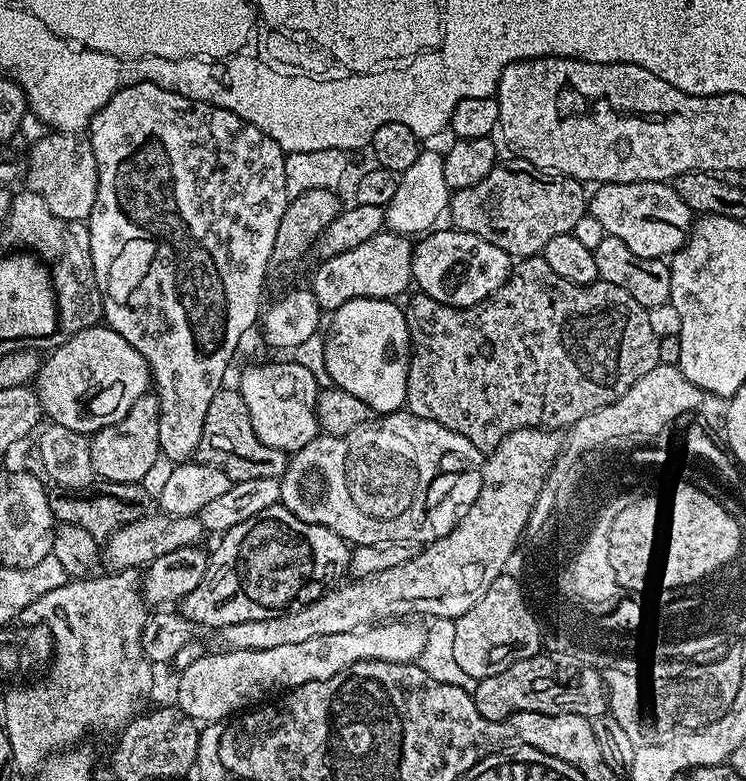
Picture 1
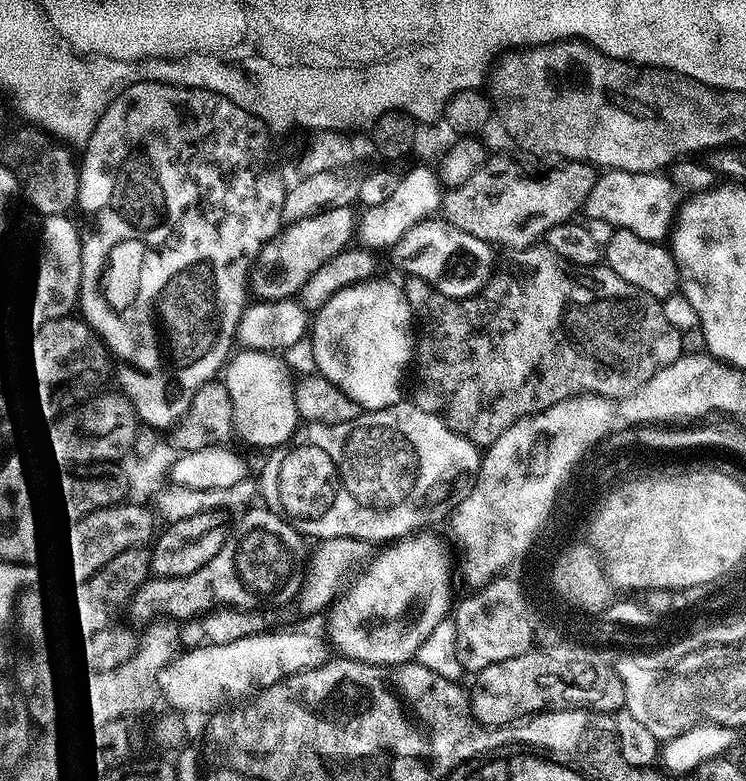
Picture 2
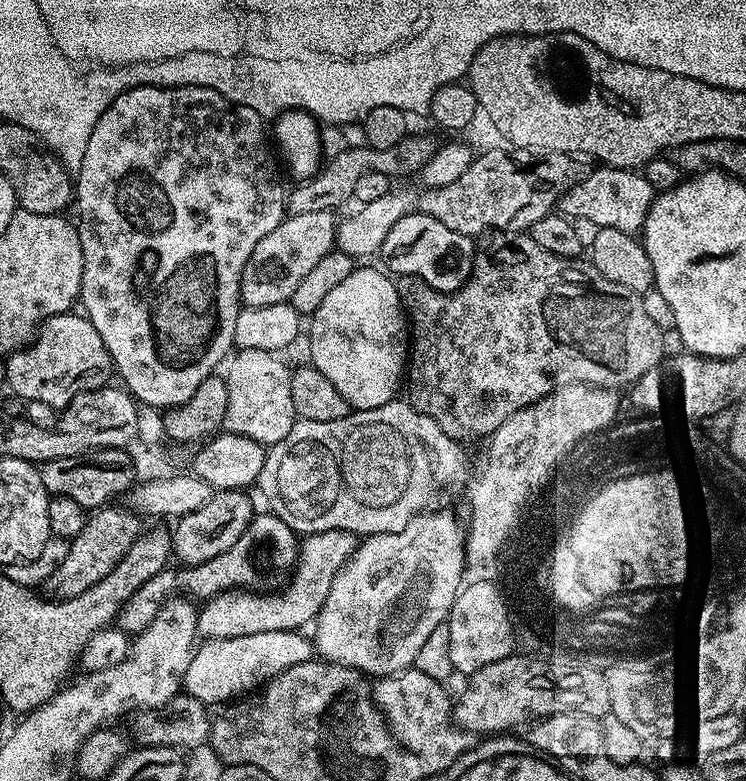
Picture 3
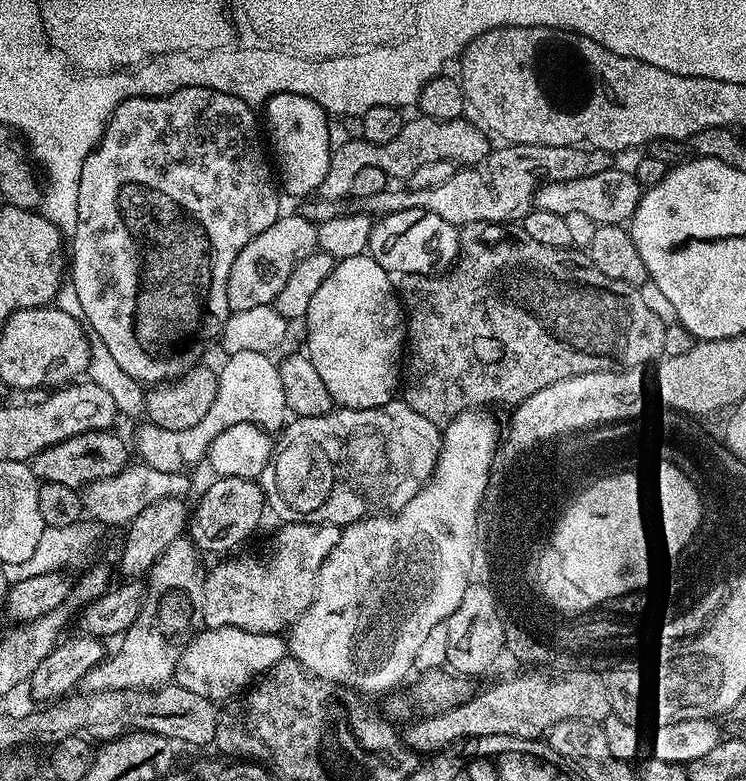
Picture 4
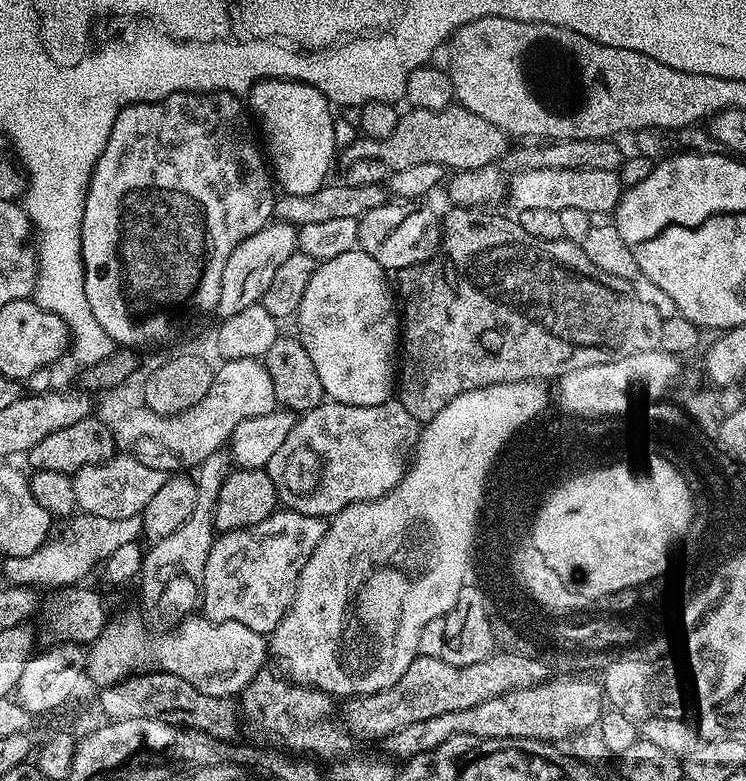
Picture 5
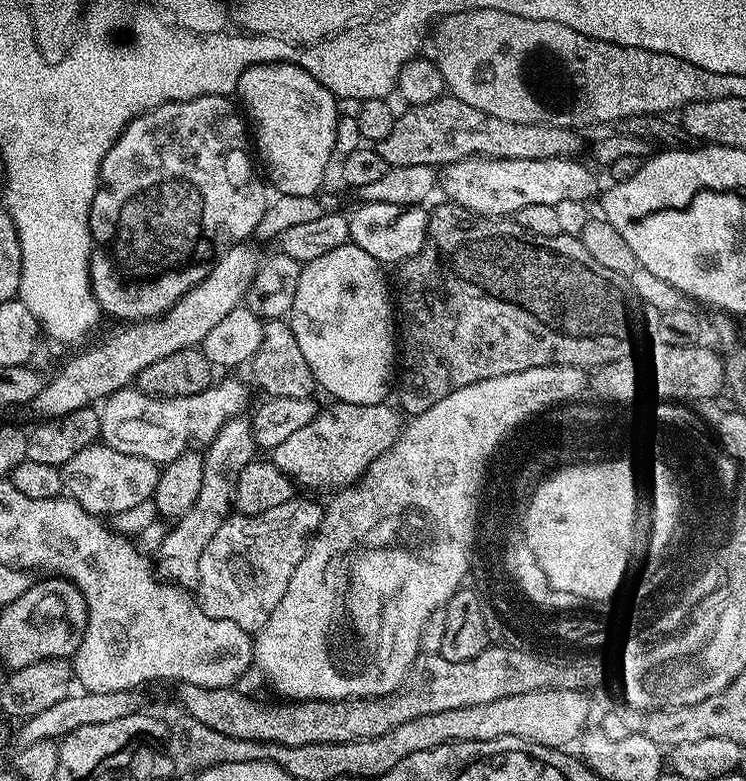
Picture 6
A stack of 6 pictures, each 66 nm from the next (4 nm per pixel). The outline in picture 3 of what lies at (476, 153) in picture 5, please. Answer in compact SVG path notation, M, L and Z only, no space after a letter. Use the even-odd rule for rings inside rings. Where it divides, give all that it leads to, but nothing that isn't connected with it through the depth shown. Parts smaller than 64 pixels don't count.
M409 134L404 140L390 150L374 150L370 147L345 147L332 161L325 163L316 175L310 179L297 183L296 189L289 191L286 196L286 208L291 215L306 214L314 210L336 210L339 204L349 203L354 194L354 185L358 178L367 172L386 174L389 178L408 176L411 172L419 173L426 161L431 160L434 144L424 136Z

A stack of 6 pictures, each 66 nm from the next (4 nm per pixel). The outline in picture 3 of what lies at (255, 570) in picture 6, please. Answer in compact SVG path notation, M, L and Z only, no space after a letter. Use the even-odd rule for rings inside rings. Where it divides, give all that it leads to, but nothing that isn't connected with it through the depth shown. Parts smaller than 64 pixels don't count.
M326 530L307 533L299 541L296 566L287 584L278 592L262 593L247 590L219 592L211 600L203 601L194 625L195 631L205 641L242 638L250 634L267 632L295 632L303 624L311 625L326 600L338 570L351 558L358 537L354 532Z

